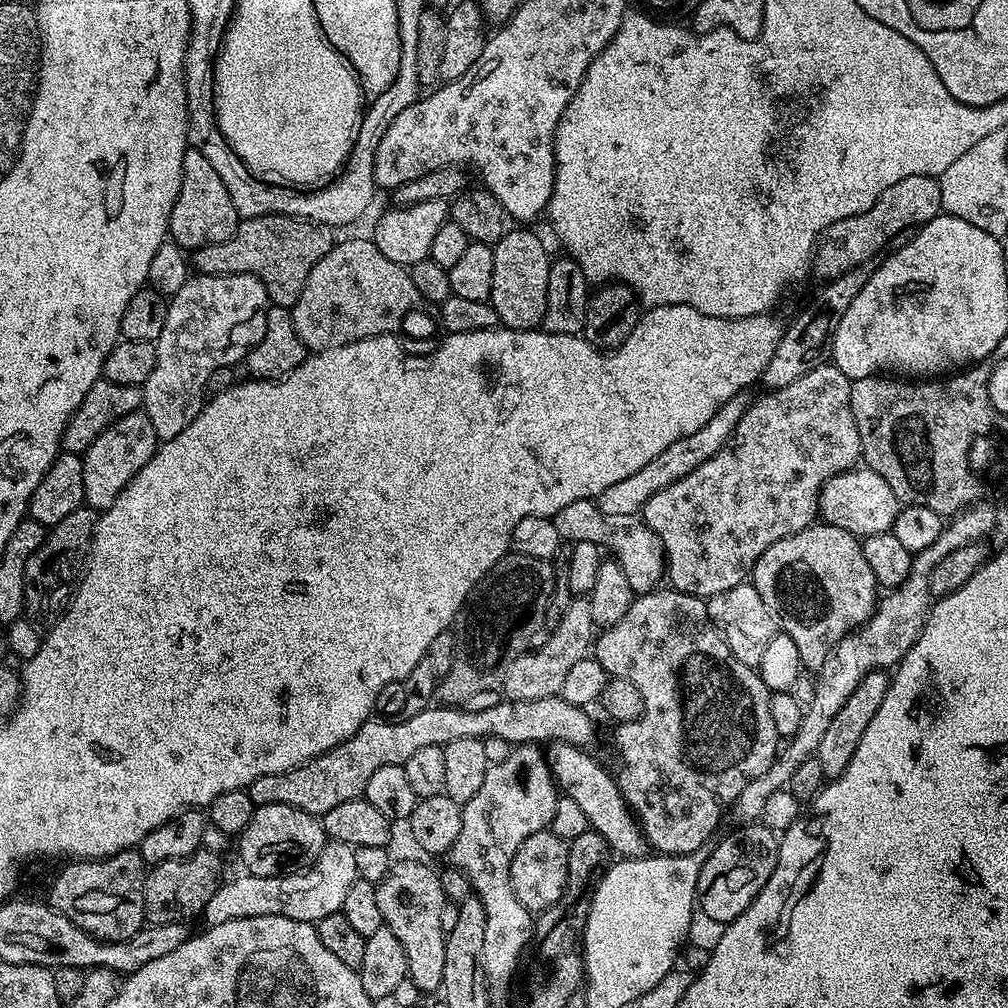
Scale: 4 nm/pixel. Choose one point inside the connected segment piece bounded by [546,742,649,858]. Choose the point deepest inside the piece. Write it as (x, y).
(578, 775)

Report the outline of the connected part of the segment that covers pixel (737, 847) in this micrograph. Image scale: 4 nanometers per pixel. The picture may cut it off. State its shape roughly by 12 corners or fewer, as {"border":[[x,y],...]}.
{"border":[[759,822],[715,841],[696,883],[699,911],[738,918],[778,862]]}

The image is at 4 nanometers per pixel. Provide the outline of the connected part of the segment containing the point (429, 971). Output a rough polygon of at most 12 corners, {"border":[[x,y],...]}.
{"border":[[397,859],[376,885],[407,979],[439,993],[440,872]]}

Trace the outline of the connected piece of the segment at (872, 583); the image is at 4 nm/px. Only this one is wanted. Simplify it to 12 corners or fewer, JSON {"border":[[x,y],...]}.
{"border":[[823,522],[752,567],[801,665],[872,617],[863,543]]}

